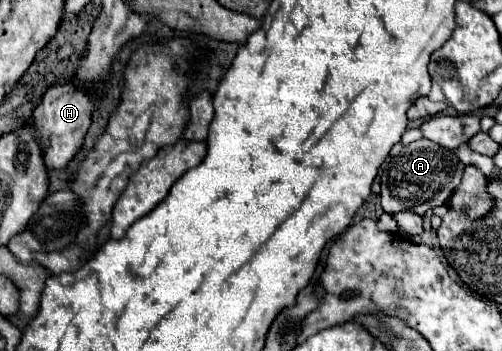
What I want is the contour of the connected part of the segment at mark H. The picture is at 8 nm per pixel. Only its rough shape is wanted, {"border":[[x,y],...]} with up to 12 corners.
{"border":[[54,83],[32,129],[46,169],[66,169],[90,127],[94,101]]}

